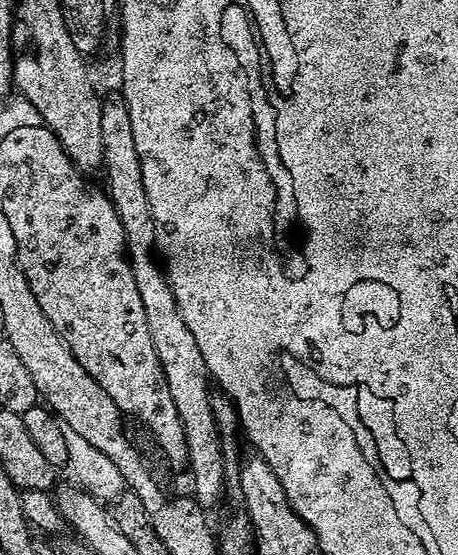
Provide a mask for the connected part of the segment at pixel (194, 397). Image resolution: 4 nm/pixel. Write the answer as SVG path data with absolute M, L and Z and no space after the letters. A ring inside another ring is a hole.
M116 95L111 98L108 96L104 100L101 111L101 147L103 148L102 168L107 169L105 191L121 219L131 262L131 277L137 283L137 291L141 295L141 307L145 307L145 323L149 323L149 335L153 335L153 347L157 347L157 359L161 359L161 367L169 383L169 393L173 395L181 427L187 436L187 462L189 470L191 469L192 475L195 476L193 497L200 505L210 507L225 497L226 483L226 461L222 455L222 439L219 437L211 406L213 389L209 384L205 355L201 355L201 347L197 347L193 331L189 331L185 319L181 319L177 299L157 260L155 220L153 211L149 207L149 195L145 193L145 183L141 177L141 159L137 153L137 143L134 142L130 109L122 96Z

